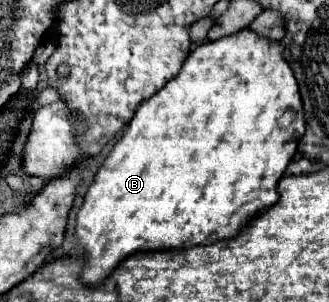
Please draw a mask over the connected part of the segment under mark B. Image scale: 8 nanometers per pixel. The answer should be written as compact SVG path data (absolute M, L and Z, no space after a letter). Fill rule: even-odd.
M244 28L236 34L218 38L216 42L204 42L204 44L196 46L184 60L178 76L174 76L160 92L156 92L154 96L150 96L138 104L134 118L130 120L130 124L124 130L124 134L120 136L120 140L114 144L104 166L98 170L94 184L88 188L84 204L76 216L76 238L78 238L80 246L84 248L84 260L86 260L84 272L82 272L82 282L100 284L108 276L108 272L112 268L116 268L116 264L120 264L120 260L124 260L126 256L130 256L138 250L174 250L174 248L192 248L198 244L208 246L208 244L226 240L228 236L234 236L236 232L240 232L252 220L252 216L256 216L256 212L278 202L276 184L284 176L284 172L298 148L298 140L302 138L302 134L304 134L304 114L302 114L302 98L298 92L298 82L294 78L290 64L284 58L284 46L278 40L258 36L256 32L248 32L248 28ZM286 110L294 110L296 118L292 120L292 124L288 128L282 128L278 120Z

